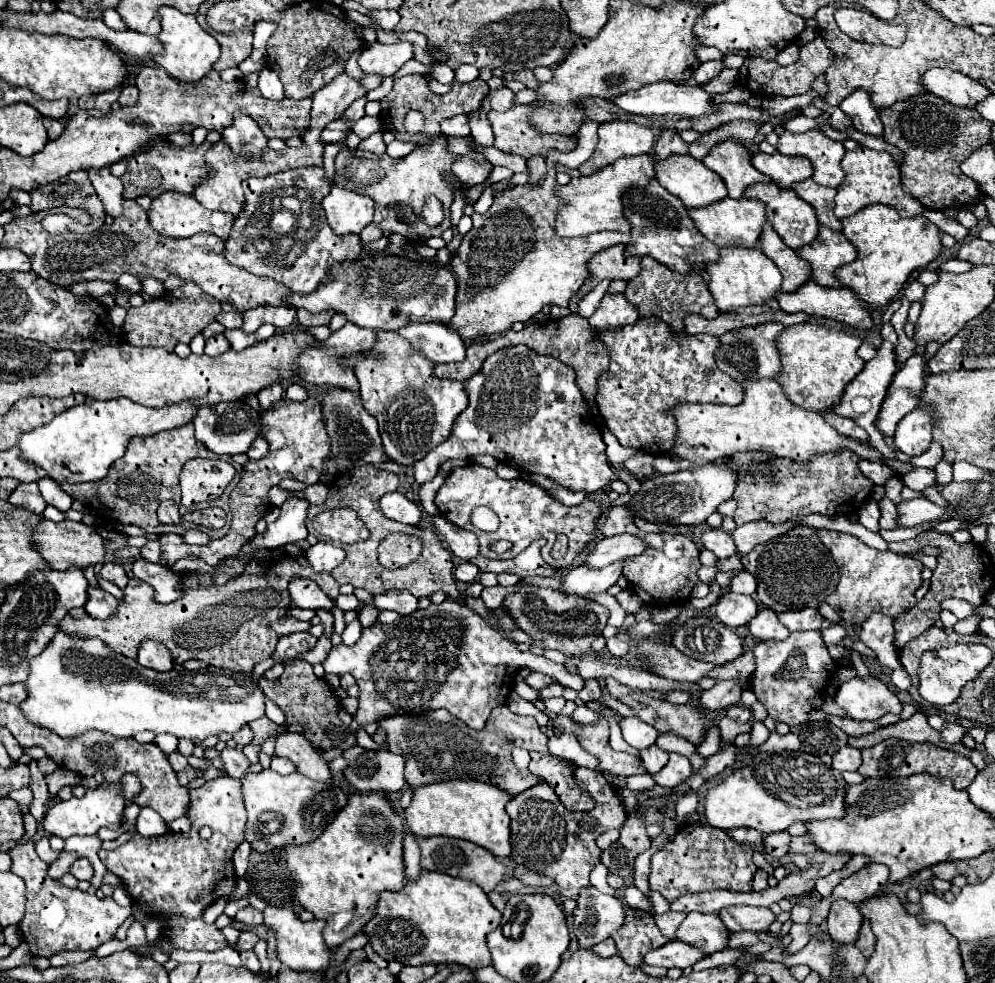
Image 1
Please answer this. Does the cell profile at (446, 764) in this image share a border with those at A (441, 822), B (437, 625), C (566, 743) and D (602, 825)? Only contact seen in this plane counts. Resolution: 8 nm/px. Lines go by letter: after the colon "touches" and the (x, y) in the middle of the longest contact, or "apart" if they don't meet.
A: touches (467, 779)
B: touches (463, 720)
C: touches (547, 745)
D: touches (527, 788)

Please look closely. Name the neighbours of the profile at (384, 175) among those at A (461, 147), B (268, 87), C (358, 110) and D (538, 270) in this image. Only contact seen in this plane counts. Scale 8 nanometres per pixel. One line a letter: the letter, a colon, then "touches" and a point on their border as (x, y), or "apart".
A: touches (448, 149)
B: apart
C: apart
D: apart

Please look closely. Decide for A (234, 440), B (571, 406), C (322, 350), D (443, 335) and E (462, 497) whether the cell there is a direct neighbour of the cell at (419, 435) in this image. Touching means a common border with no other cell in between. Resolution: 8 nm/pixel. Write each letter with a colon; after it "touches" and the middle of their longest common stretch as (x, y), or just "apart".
A: apart
B: touches (450, 429)
C: touches (356, 379)
D: touches (414, 347)
E: apart

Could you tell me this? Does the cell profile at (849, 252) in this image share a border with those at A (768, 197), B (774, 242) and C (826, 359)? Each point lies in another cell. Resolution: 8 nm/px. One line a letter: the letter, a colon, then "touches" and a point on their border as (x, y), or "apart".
A: touches (811, 240)
B: touches (806, 262)
C: apart

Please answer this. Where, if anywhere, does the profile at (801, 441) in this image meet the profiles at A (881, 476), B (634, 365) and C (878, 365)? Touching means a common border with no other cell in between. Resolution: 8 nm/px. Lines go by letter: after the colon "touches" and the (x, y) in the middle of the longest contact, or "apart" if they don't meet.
A: touches (882, 460)
B: touches (699, 403)
C: touches (881, 453)

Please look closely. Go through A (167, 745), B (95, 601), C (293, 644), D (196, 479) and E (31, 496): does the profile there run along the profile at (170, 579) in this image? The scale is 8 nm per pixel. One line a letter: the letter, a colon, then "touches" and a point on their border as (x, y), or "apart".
A: apart
B: apart
C: apart
D: apart
E: apart

